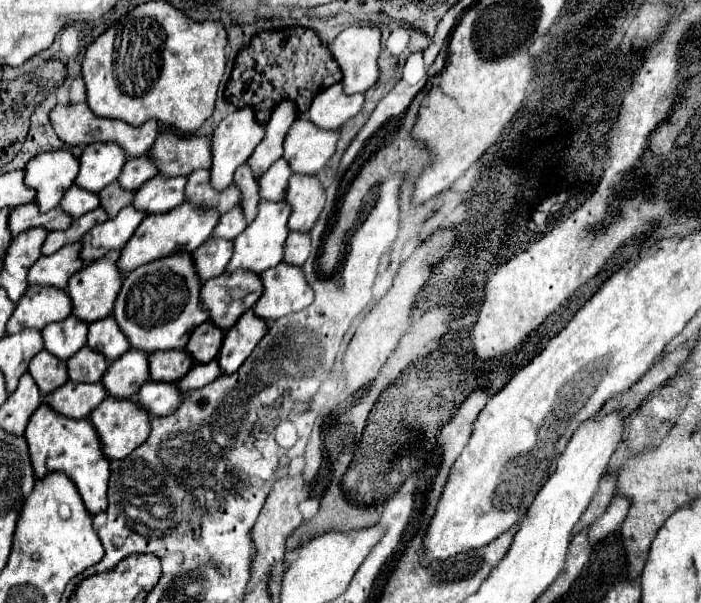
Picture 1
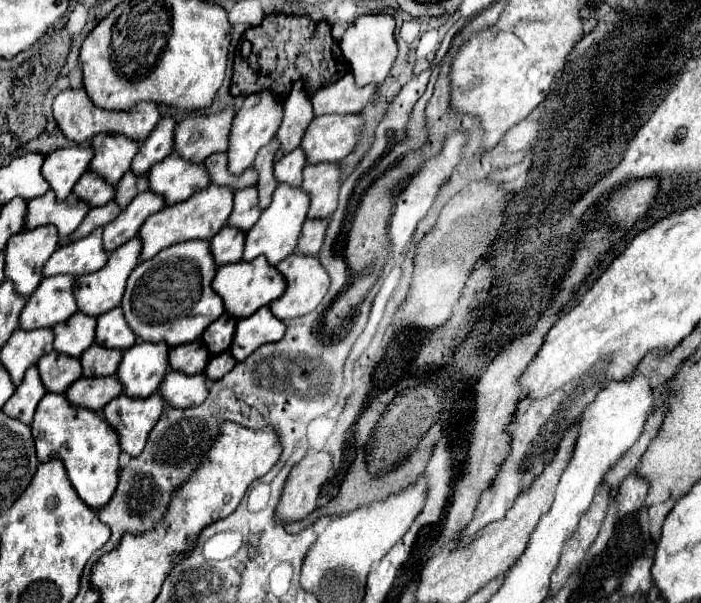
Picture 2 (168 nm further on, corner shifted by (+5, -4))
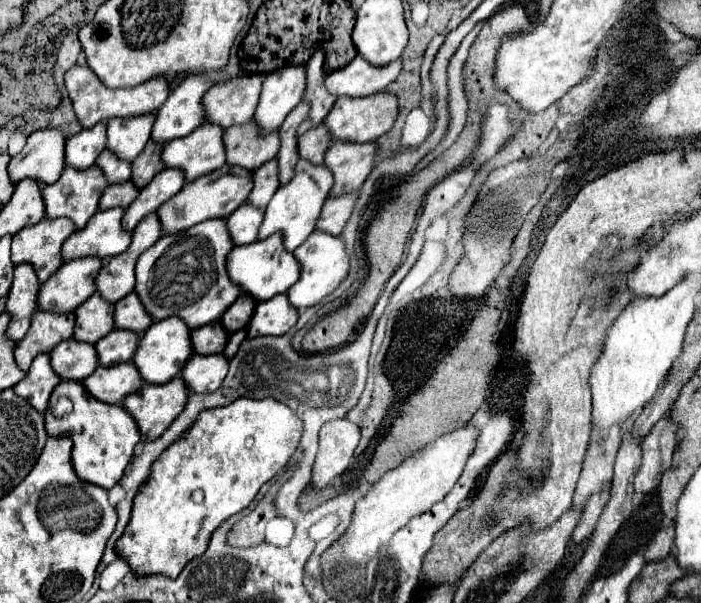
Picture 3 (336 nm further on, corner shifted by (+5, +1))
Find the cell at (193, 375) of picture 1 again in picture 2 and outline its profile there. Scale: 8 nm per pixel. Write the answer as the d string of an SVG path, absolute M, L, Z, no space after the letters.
M224 351L222 355L214 355L214 357L208 361L208 365L206 365L206 369L204 369L204 375L206 375L206 379L216 381L216 379L222 379L234 365L236 365L234 359L230 359L228 351Z

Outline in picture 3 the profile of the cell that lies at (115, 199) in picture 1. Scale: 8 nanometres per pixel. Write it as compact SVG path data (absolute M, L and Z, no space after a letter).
M150 140L142 154L134 160L136 164L132 168L132 180L136 182L138 188L144 188L158 172L164 170L162 148L164 148L162 144L154 144L154 140Z

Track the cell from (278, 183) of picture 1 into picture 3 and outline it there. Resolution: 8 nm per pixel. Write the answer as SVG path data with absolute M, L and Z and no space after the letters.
M324 124L314 126L306 134L302 134L300 140L298 140L300 156L310 160L310 162L314 162L314 164L322 164L324 162L324 154L328 150L330 142L332 142L330 130Z

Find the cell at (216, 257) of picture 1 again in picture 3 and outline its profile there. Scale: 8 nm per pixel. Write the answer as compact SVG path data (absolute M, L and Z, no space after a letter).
M250 204L238 206L234 214L228 218L228 230L234 244L250 244L258 238L258 230L264 220L264 210L254 208Z

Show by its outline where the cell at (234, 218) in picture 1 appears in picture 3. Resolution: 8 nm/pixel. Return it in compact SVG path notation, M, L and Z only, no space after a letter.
M272 158L270 162L262 164L254 172L254 188L252 188L250 196L248 196L248 204L256 206L256 208L266 208L270 198L278 190L278 186L280 186L278 162L276 162L276 158Z

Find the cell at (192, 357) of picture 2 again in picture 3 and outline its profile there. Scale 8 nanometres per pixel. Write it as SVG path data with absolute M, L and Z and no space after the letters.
M214 320L206 326L192 330L192 342L194 342L194 348L198 354L224 352L226 342L228 342L228 332L220 320Z

